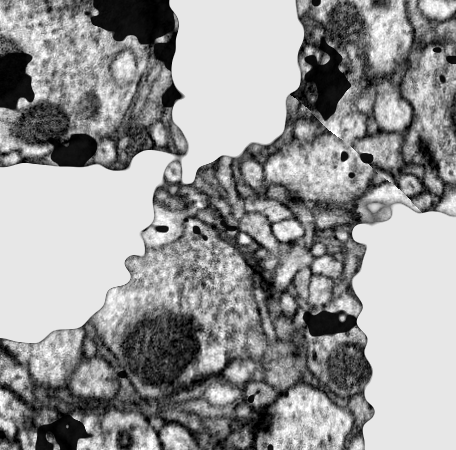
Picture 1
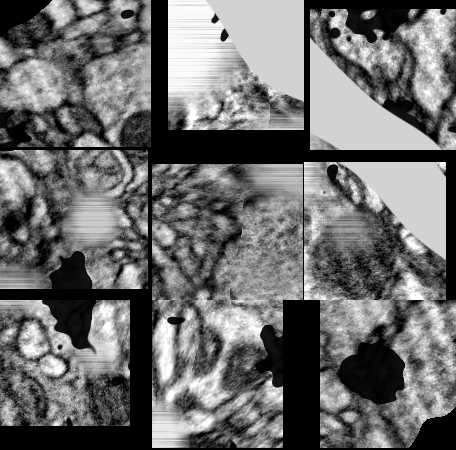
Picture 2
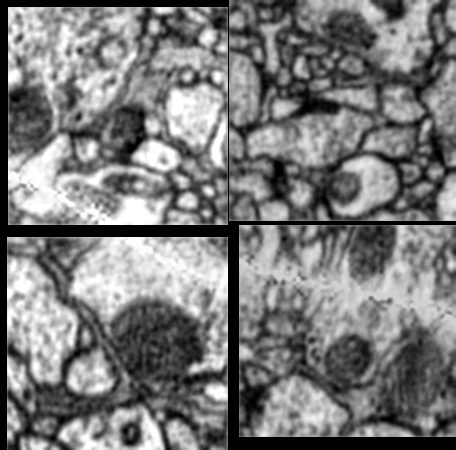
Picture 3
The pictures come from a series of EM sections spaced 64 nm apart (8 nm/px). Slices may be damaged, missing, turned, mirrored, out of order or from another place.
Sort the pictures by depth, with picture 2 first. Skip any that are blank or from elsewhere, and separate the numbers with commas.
2, 3, 1

